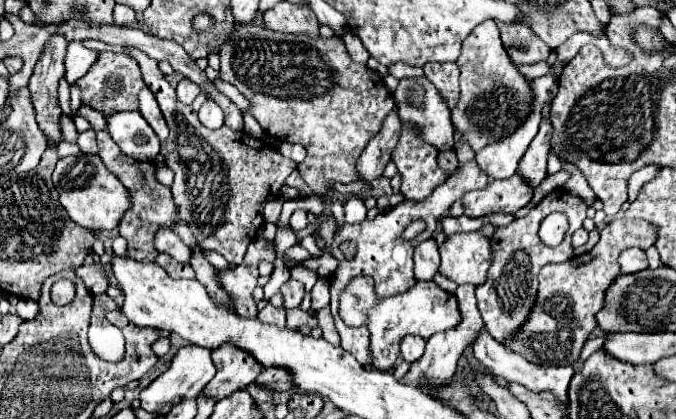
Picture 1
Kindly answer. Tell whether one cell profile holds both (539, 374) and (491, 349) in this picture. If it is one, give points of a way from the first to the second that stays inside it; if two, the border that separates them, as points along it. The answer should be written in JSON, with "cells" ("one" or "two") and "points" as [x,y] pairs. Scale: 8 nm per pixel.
{"cells":"one","points":[[515,362]]}

